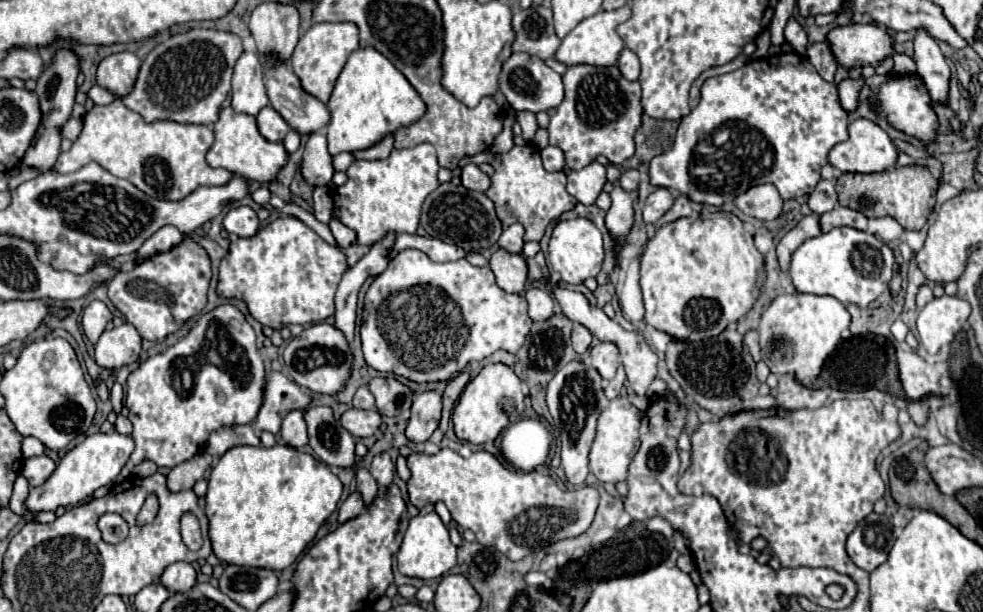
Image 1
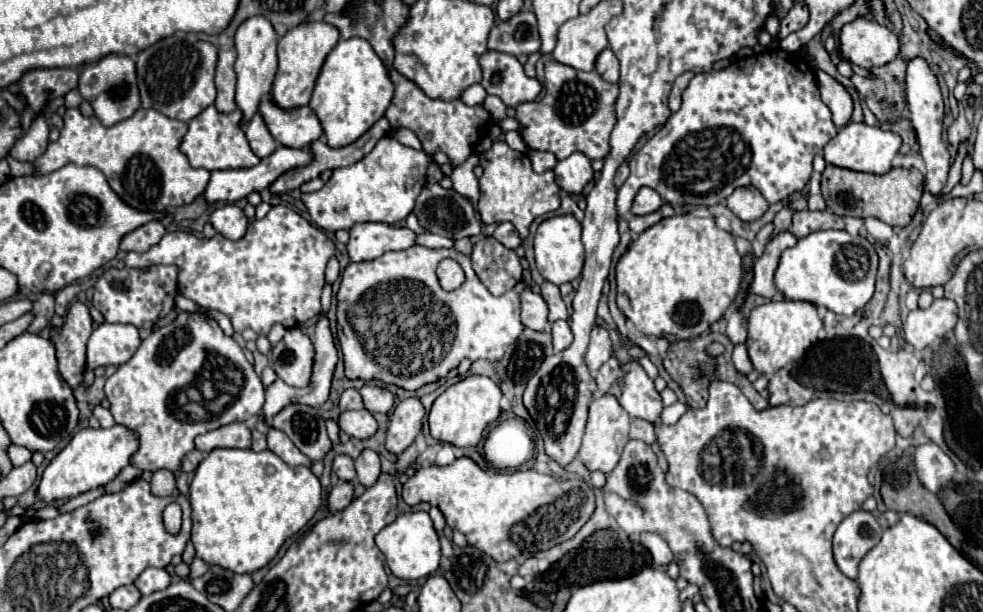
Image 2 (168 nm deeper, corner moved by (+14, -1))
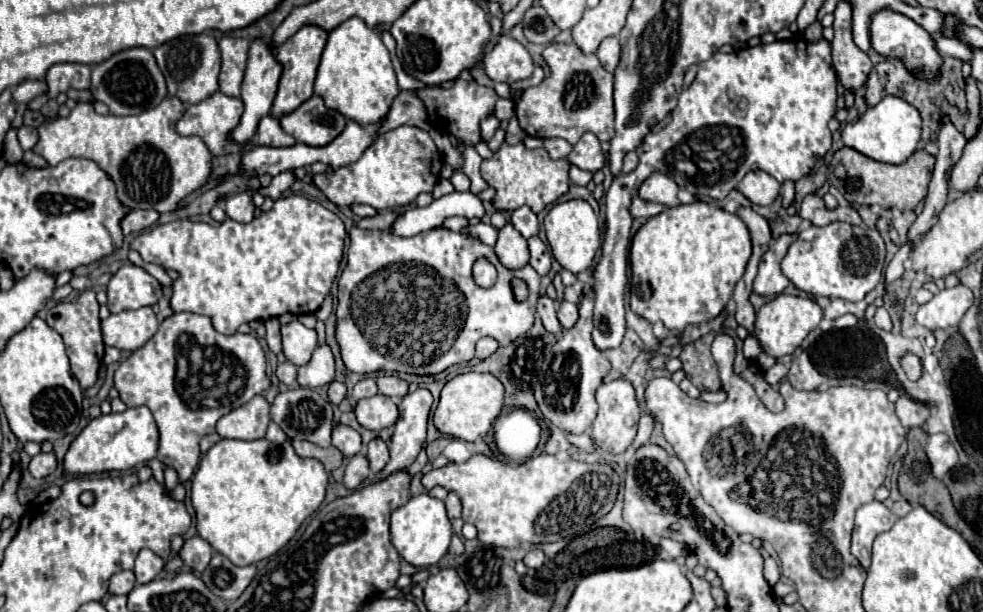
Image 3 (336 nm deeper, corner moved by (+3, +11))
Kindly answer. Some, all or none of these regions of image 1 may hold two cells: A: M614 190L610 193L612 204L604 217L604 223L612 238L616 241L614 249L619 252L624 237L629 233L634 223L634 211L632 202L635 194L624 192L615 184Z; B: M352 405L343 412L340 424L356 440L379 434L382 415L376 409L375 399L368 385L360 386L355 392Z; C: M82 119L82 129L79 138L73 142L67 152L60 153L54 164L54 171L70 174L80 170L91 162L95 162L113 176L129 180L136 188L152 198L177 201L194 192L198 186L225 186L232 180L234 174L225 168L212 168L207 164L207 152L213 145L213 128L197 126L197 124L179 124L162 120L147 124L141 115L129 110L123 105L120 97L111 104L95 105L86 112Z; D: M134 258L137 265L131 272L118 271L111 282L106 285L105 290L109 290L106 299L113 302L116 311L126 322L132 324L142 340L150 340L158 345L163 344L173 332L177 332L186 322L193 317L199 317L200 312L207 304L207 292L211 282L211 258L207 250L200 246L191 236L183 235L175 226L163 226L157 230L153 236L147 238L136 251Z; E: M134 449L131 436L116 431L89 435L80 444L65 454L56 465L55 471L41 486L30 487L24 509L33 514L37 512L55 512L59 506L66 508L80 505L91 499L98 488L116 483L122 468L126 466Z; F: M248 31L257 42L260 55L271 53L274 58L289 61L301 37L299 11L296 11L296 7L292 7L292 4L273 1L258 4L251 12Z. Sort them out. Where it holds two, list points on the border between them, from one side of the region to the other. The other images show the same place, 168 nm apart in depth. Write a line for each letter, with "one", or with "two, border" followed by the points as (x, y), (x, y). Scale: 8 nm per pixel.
A: one
B: two, border (351, 406), (362, 409), (376, 409)
C: one
D: two, border (184, 235), (169, 249), (154, 253), (137, 261)
E: one
F: one

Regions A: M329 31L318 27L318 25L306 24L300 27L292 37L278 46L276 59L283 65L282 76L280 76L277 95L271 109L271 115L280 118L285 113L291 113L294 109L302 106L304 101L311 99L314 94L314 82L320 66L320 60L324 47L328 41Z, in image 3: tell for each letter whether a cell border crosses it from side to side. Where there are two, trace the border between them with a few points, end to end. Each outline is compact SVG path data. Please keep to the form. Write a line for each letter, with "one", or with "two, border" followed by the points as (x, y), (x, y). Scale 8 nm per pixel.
A: one

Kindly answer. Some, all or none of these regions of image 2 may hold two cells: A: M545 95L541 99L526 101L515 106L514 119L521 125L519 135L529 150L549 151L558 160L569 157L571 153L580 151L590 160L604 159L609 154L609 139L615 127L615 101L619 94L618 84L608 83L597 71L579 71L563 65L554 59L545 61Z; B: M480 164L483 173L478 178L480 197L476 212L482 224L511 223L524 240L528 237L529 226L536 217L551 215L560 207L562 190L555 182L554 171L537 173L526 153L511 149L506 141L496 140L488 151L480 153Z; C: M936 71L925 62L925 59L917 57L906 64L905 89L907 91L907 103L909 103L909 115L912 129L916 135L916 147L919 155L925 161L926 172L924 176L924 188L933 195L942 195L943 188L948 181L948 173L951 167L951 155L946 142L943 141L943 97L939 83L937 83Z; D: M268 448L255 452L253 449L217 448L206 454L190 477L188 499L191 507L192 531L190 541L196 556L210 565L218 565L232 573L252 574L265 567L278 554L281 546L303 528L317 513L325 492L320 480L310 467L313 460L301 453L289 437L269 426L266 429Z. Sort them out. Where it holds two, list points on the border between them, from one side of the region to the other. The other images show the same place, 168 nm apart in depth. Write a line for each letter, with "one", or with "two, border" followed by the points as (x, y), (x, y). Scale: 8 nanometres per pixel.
A: one
B: one
C: one
D: two, border (267, 448), (292, 467), (299, 465), (309, 467)

